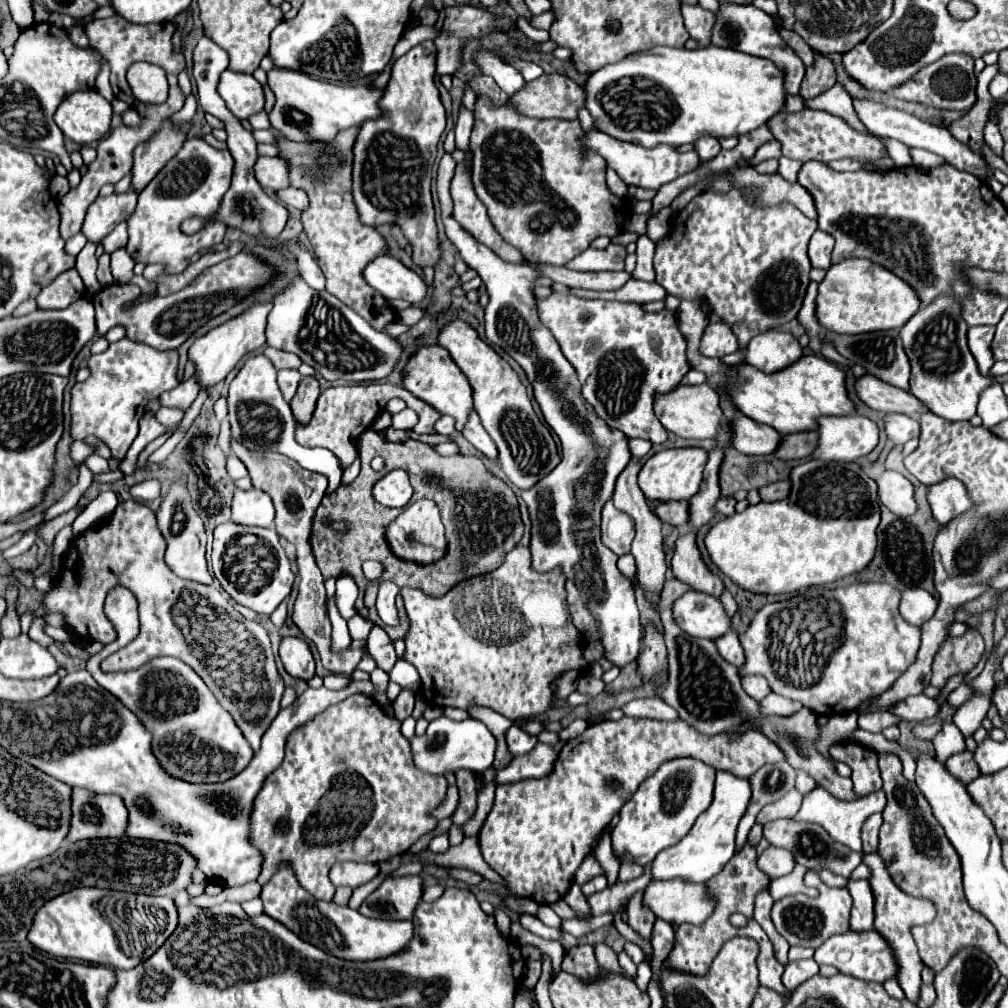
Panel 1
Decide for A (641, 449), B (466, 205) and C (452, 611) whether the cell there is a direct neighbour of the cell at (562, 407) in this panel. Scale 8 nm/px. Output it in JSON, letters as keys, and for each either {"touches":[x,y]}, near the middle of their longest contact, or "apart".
{"A":{"touches":[629,448]},"B":{"touches":[486,245]},"C":{"touches":[546,571]}}

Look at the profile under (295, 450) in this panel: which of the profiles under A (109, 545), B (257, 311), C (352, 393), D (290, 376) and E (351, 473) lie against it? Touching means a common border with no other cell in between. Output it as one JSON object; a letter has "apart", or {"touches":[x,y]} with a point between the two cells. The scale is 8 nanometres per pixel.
{"A":"apart","B":{"touches":[253,353]},"C":{"touches":[316,447]},"D":{"touches":[280,389]},"E":{"touches":[341,477]}}

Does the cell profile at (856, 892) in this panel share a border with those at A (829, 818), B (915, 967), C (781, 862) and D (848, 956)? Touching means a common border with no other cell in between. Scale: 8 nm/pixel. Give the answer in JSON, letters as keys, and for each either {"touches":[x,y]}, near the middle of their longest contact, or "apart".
{"A":"apart","B":{"touches":[874,902]},"C":"apart","D":{"touches":[861,931]}}

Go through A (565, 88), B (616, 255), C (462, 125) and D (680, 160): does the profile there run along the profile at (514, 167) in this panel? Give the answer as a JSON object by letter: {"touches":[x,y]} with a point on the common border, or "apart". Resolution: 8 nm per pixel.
{"A":{"touches":[536,117]},"B":{"touches":[576,256]},"C":{"touches":[469,138]},"D":{"touches":[594,151]}}

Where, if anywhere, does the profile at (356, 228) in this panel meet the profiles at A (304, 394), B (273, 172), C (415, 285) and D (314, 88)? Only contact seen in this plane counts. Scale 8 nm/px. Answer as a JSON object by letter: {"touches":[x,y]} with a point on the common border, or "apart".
{"A":"apart","B":{"touches":[287,168]},"C":{"touches":[368,283]},"D":{"touches":[315,139]}}

